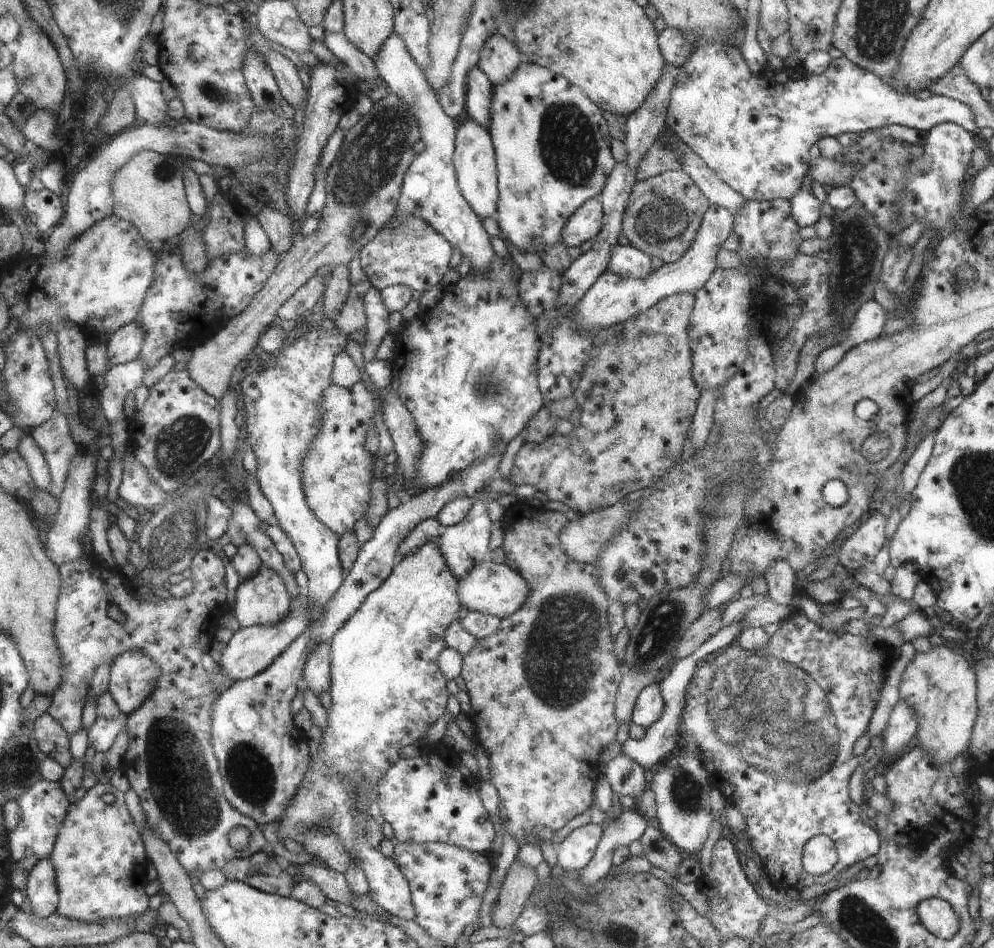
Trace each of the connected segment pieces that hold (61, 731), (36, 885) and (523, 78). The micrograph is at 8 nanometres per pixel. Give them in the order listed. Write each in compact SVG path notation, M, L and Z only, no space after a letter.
M45 714L35 722L34 736L45 755L51 755L66 768L72 764L71 734L52 714Z
M44 858L32 870L27 894L32 904L31 912L44 917L59 912L61 887L58 886L58 872L54 861Z
M521 62L512 78L493 86L492 120L488 130L497 166L497 220L502 235L522 253L540 255L548 246L561 242L566 221L590 199L598 198L611 176L616 158L610 154L610 134L600 107L581 87L546 66Z

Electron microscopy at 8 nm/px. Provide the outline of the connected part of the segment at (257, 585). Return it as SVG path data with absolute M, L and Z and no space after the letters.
M260 568L252 578L242 581L236 606L240 628L274 626L290 615L292 596L277 571Z

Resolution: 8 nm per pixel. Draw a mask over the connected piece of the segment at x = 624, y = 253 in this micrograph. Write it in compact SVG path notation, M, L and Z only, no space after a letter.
M620 245L612 248L610 264L607 270L622 278L642 279L648 278L653 272L651 257L645 251L638 250L632 245Z

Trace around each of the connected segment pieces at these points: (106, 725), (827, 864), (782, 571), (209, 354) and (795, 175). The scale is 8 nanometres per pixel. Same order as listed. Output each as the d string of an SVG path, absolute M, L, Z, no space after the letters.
M120 712L118 718L108 720L108 718L98 718L88 730L90 745L98 752L108 754L112 750L118 736L127 730L129 715L126 712Z
M814 835L803 846L802 866L810 874L822 875L830 872L837 860L836 845L826 835Z
M776 558L763 574L767 582L767 596L774 602L792 604L794 596L795 570L784 558Z
M392 92L376 101L368 114L360 117L348 132L342 146L326 172L326 202L321 212L319 228L304 238L295 231L290 250L282 254L273 276L253 298L248 308L234 317L218 336L194 348L188 361L188 372L202 388L222 400L232 388L232 374L246 359L258 352L260 336L270 327L278 308L315 276L322 266L348 266L354 257L390 225L400 204L404 176L414 158L412 144L418 140L418 126L413 107L402 102Z
M714 40L696 46L688 64L677 70L675 82L668 108L667 129L680 137L720 180L748 200L789 200L798 190L802 190L802 186L807 187L808 175L810 170L814 170L818 155L818 140L822 136L869 132L888 124L901 124L928 132L930 128L946 122L958 124L971 133L977 132L972 110L959 100L938 95L920 99L910 93L896 92L888 81L862 70L846 57L832 59L830 66L822 74L809 73L802 80L788 80L786 84L782 84L770 82L766 74L750 72L742 57L739 42Z

